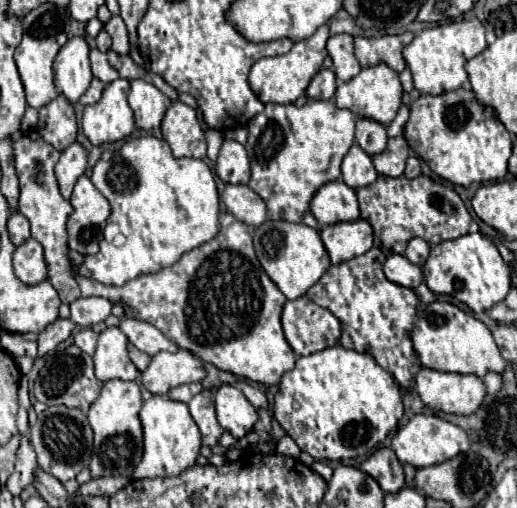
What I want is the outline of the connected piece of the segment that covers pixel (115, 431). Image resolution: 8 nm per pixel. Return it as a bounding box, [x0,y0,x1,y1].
[88,381,142,479]

